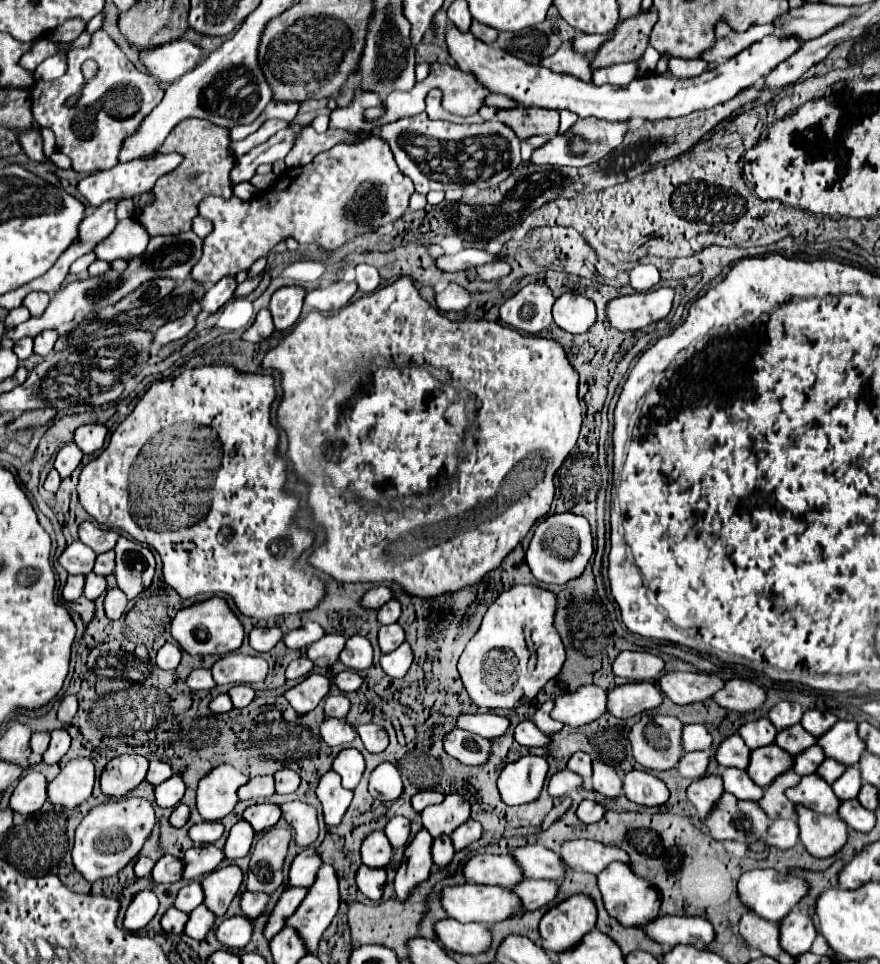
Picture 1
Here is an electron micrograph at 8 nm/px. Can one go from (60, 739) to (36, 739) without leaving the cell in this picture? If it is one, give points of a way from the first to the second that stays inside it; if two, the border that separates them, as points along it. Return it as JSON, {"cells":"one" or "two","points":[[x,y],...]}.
{"cells":"two","points":[[42,755],[47,751],[47,748],[49,747],[50,733]]}

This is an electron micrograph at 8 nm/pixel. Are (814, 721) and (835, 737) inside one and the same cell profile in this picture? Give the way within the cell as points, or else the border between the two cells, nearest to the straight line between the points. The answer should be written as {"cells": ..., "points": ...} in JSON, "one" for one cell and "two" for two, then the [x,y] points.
{"cells":"two","points":[[816,739],[818,737],[822,737],[824,733],[827,733],[827,730],[830,730],[831,726],[834,726],[835,722],[838,722],[838,719]]}

